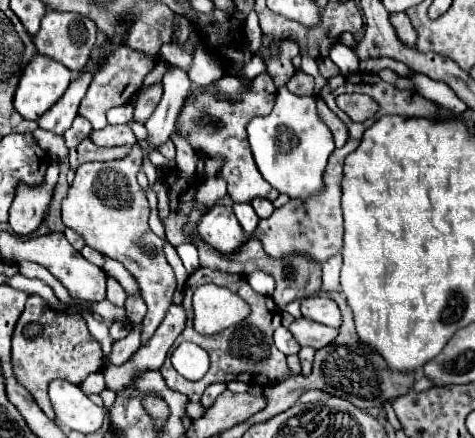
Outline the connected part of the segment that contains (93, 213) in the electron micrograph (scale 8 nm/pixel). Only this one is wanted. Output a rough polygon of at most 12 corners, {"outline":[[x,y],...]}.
{"outline":[[142,147],[78,167],[62,221],[140,285],[146,343],[176,277],[136,181]]}

